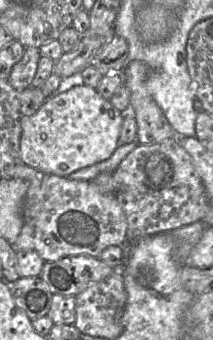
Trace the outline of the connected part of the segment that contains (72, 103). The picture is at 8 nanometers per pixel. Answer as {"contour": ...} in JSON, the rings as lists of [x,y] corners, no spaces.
{"contour":[[[77,79],[63,81],[63,89],[50,98],[31,116],[22,120],[20,153],[24,164],[46,174],[67,177],[71,173],[105,161],[119,146],[124,114],[114,108],[95,88],[81,84]]]}

